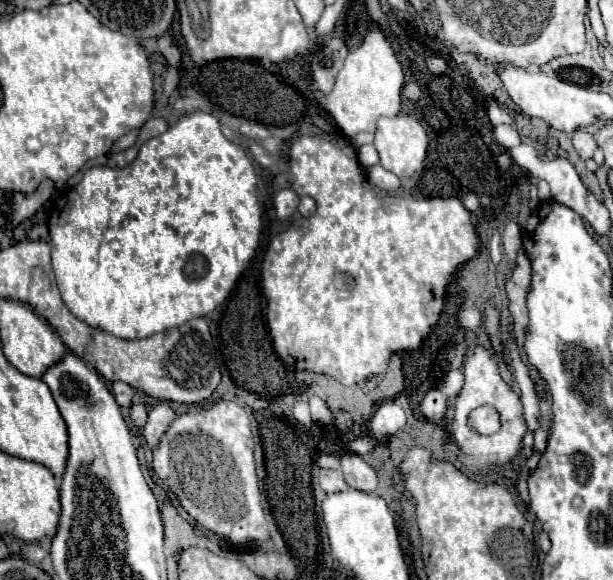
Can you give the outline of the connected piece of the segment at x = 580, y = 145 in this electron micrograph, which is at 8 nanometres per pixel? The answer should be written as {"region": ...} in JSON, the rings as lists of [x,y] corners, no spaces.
{"region":[[[586,128],[576,130],[572,144],[574,144],[574,148],[576,148],[576,152],[580,154],[582,160],[592,158],[592,154],[594,154],[594,150],[596,150],[596,140],[594,140],[594,136],[592,136]]]}

